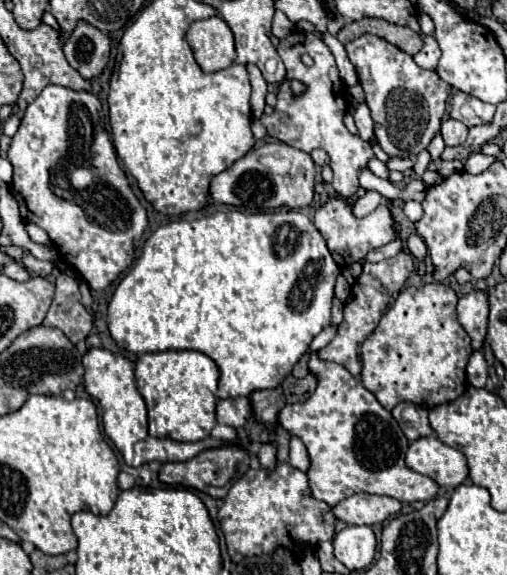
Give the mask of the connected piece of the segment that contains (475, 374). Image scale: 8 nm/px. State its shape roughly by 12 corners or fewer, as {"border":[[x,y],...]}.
{"border":[[471,354],[466,374],[471,386],[485,388],[487,362]]}

